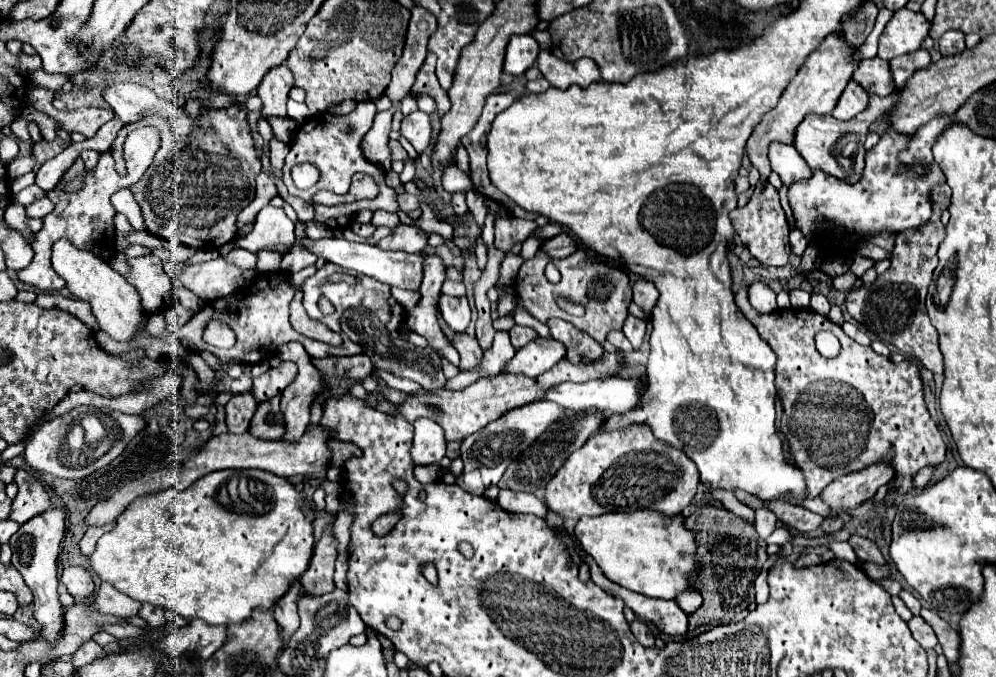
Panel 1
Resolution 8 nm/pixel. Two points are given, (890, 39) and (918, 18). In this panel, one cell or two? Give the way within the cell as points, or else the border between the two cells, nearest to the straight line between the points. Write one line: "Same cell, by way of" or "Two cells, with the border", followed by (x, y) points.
Same cell, by way of (915, 35), (918, 27)

